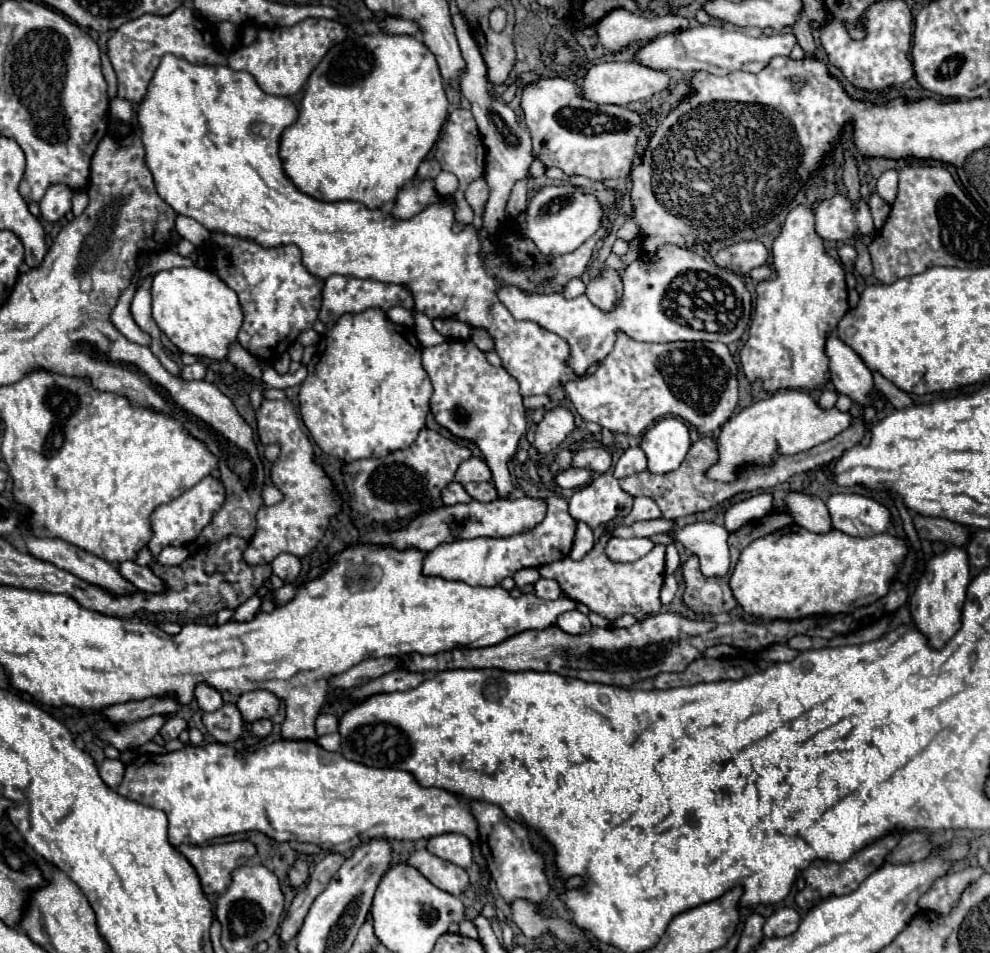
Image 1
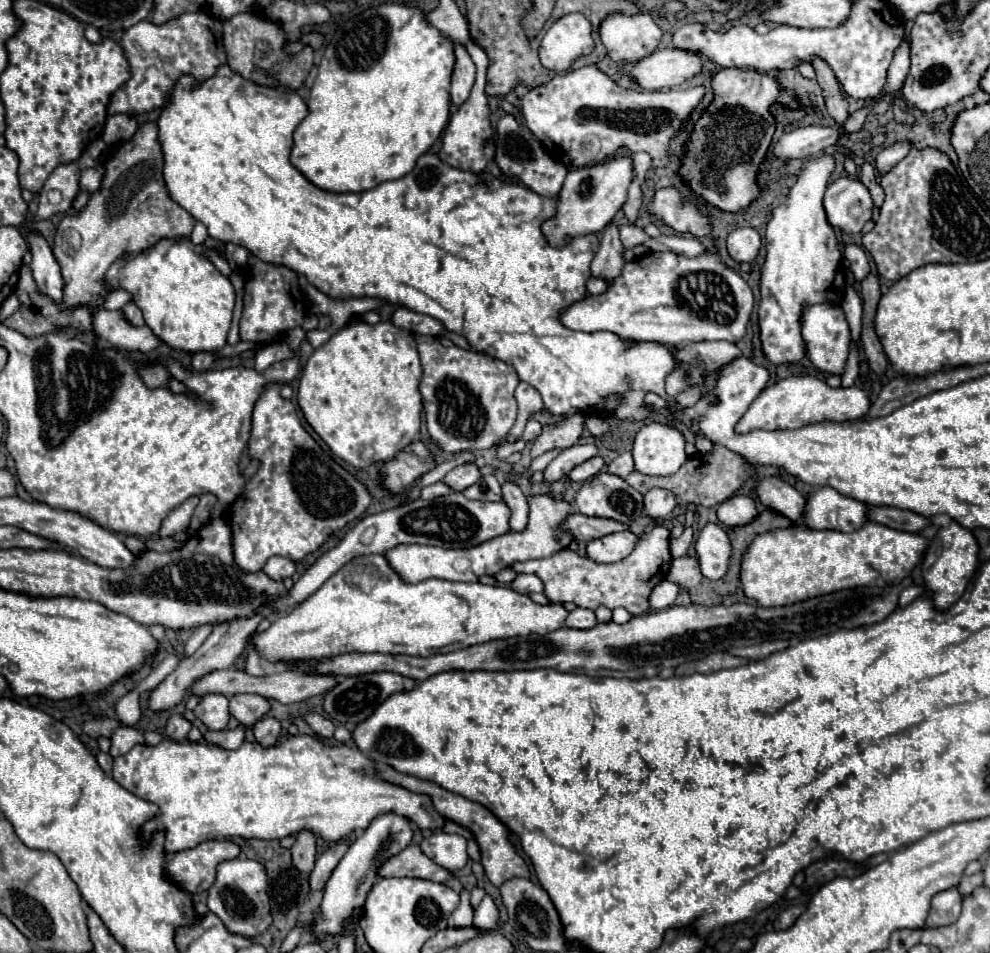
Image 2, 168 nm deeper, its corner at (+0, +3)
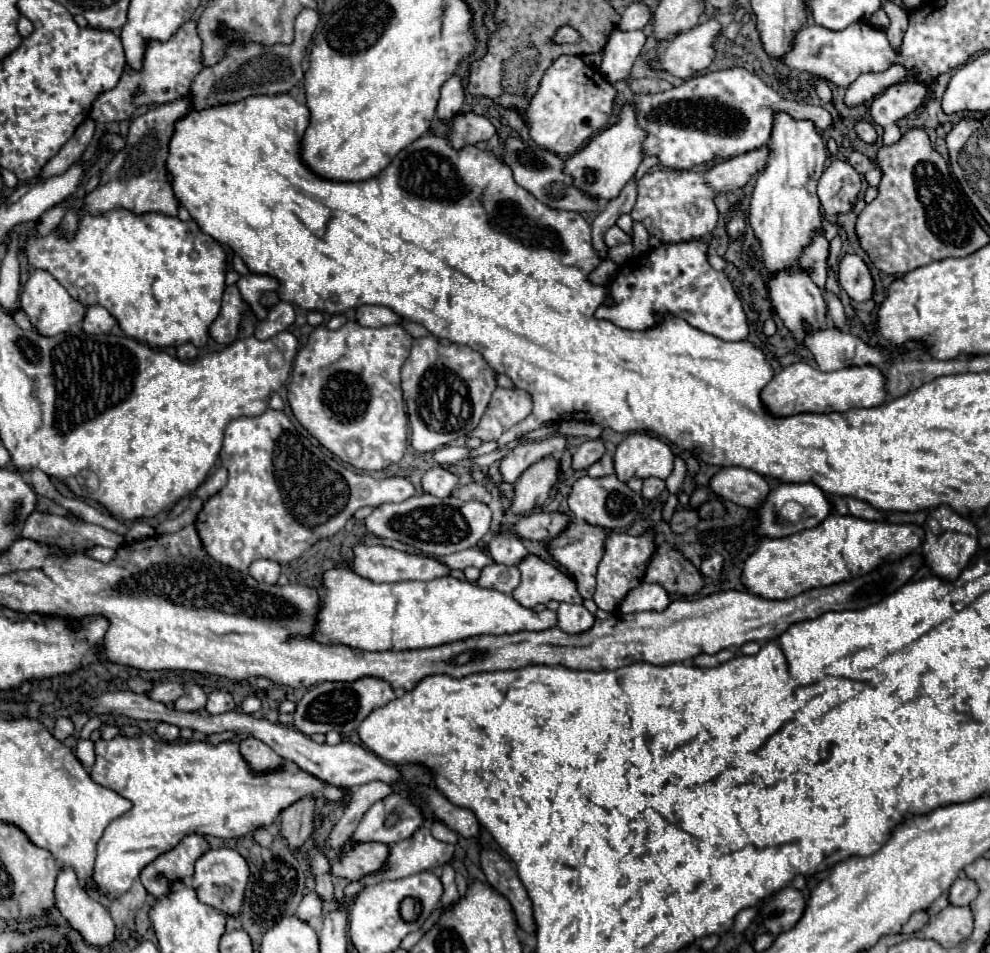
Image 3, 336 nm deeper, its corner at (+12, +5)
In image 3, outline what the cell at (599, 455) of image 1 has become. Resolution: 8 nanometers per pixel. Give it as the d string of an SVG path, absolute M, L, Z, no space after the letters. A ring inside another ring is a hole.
M543 457L543 461L537 461L535 465L525 469L521 479L517 479L515 483L513 503L505 511L505 515L523 515L543 505L549 497L551 487L557 483L559 463L561 461L557 457Z

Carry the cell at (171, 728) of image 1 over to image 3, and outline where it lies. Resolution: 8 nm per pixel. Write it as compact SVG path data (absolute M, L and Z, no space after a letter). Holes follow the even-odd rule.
M159 723L157 725L157 729L155 729L155 733L163 739L163 741L175 741L175 739L179 739L179 727L175 727L175 725L171 725L171 723Z

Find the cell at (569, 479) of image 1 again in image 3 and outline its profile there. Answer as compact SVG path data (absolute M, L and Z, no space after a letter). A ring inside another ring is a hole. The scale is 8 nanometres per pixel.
M587 439L587 441L581 443L581 445L577 447L577 451L573 453L571 465L573 465L575 471L587 469L587 467L591 467L595 461L599 461L603 453L605 453L605 445L603 445L601 439Z

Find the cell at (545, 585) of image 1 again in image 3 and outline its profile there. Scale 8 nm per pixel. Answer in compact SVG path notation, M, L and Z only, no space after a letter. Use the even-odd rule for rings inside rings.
M497 563L487 565L481 571L479 585L511 595L519 587L519 569L509 567L509 565L497 565Z

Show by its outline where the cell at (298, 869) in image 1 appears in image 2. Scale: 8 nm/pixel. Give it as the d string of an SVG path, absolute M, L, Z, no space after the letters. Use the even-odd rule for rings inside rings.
M299 831L295 835L295 843L291 847L291 855L293 855L293 863L299 871L303 871L305 875L309 875L313 871L315 865L315 855L317 855L317 843L315 843L315 835L313 831Z

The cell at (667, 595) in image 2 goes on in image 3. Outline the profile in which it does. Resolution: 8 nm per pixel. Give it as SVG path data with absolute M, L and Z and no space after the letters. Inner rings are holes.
M641 583L621 601L621 613L639 613L639 611L663 611L669 605L667 591L657 583Z

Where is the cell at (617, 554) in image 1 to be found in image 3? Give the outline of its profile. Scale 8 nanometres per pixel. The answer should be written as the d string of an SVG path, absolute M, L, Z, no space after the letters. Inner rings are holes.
M575 519L557 539L549 541L549 553L553 555L553 559L557 563L561 563L569 575L575 577L577 581L577 589L581 593L583 599L593 599L593 593L595 593L595 571L597 571L597 565L603 557L603 545L607 541L607 531L605 529L599 529L595 525L589 525L585 521L579 521Z

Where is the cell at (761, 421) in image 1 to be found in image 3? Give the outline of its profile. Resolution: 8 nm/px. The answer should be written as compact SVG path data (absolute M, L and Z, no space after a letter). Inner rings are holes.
M793 363L777 373L761 391L761 403L773 417L791 417L799 413L833 413L857 407L877 407L887 399L883 389L885 377L873 365L845 367L831 373L821 373L807 363Z

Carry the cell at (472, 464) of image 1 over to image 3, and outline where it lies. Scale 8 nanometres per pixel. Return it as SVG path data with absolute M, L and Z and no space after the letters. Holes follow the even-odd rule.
M435 465L423 475L423 489L435 497L449 497L457 489L459 477L441 465Z

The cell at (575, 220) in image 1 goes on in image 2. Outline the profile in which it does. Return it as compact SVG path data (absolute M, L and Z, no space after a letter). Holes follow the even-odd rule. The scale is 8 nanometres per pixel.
M631 155L613 157L603 165L579 167L569 171L557 201L559 215L543 223L543 233L547 235L547 239L551 239L551 243L563 243L563 239L571 239L571 235L587 235L587 233L601 231L603 227L607 227L607 223L611 223L615 213L625 205L631 179L633 179Z

